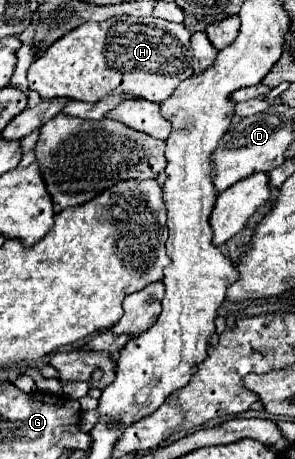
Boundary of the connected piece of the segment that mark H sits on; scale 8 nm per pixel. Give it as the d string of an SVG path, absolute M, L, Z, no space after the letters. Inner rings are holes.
M110 18L100 24L82 24L80 28L68 32L68 36L56 40L44 58L34 60L28 68L28 82L30 90L36 90L42 98L70 98L82 102L96 102L104 100L110 94L124 94L134 98L146 98L150 102L164 102L172 96L174 88L194 74L190 68L192 62L192 48L190 48L192 32L184 24L166 22L160 18Z

